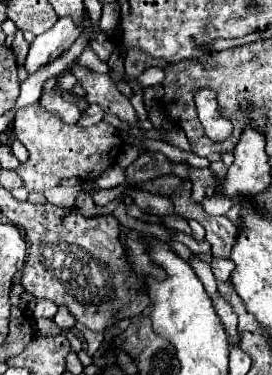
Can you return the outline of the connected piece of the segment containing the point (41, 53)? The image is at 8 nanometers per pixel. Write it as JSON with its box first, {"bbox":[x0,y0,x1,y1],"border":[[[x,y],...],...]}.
{"bbox":[25,17,81,73],"border":[[[71,17],[59,19],[49,31],[45,31],[43,35],[37,35],[35,41],[31,43],[31,49],[25,61],[27,73],[35,73],[43,65],[57,59],[63,51],[67,51],[67,47],[73,45],[73,41],[79,35],[81,35],[81,29],[71,21]]]}

